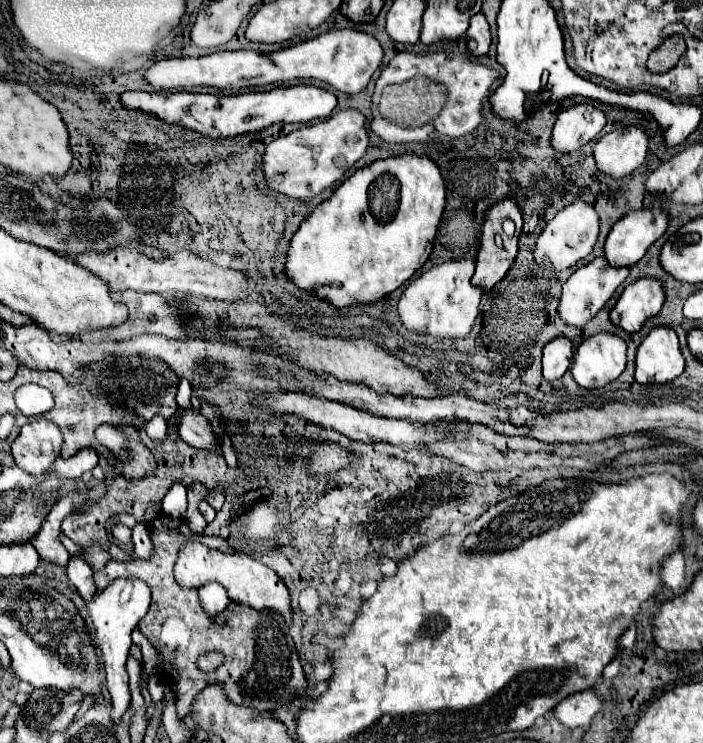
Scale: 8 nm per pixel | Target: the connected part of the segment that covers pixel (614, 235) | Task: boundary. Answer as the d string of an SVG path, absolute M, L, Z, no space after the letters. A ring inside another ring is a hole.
M641 208L627 212L615 222L605 240L605 258L613 266L633 266L647 248L663 236L669 226L669 214L661 208Z

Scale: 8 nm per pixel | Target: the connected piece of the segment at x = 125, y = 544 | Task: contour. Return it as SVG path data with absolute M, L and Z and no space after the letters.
M117 524L117 526L111 528L111 536L117 540L117 546L119 546L123 552L127 552L127 554L133 552L131 528L127 528L127 526L123 526L123 524Z

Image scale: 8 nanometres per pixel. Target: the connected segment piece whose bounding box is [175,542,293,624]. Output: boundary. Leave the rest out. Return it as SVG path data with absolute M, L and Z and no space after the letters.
M189 542L189 548L185 546L175 562L175 580L183 588L199 588L205 582L217 580L227 590L233 602L241 602L255 610L277 610L285 618L285 622L291 624L293 608L291 608L289 590L285 588L283 580L271 568L249 558L243 552L233 550L227 554L227 552L207 548L205 544L199 544L199 542Z

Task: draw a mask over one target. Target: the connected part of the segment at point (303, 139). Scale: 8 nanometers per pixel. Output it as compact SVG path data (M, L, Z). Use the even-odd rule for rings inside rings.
M341 110L329 120L313 126L303 126L287 136L273 140L263 156L263 172L267 184L293 198L309 200L321 190L339 180L359 158L365 156L369 136L365 130L365 116L359 110Z

